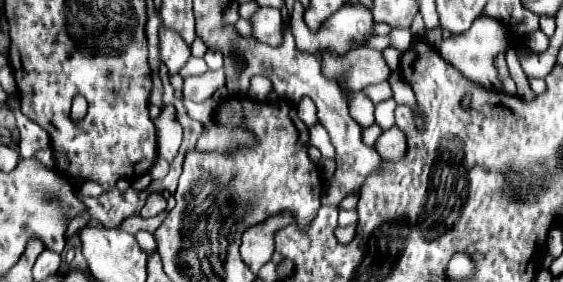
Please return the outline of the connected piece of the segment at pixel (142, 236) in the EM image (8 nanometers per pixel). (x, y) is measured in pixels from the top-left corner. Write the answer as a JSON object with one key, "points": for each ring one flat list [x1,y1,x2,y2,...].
{"points":[[138,231,138,233,136,233,136,241,138,241,138,245,140,245,148,255,158,253,158,243,156,243,156,239,154,239,152,233,148,233,148,231]]}

